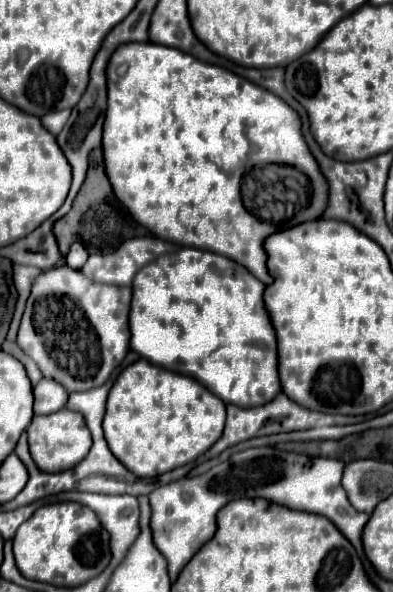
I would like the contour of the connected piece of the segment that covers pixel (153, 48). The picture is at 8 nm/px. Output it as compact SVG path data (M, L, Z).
M125 43L115 49L107 63L107 117L103 125L103 163L105 173L109 177L109 183L113 187L113 193L117 199L129 209L133 219L149 229L159 239L169 239L179 245L189 245L197 249L207 249L211 253L219 253L225 257L231 257L239 265L247 267L261 283L271 285L271 275L267 273L267 253L263 251L263 239L271 233L277 233L281 229L289 229L303 221L319 219L321 213L327 207L327 181L319 173L317 161L311 157L309 147L301 135L301 123L299 115L277 95L265 91L263 87L253 85L251 81L223 69L217 65L203 63L189 53L183 53L179 49L171 49L157 43Z

